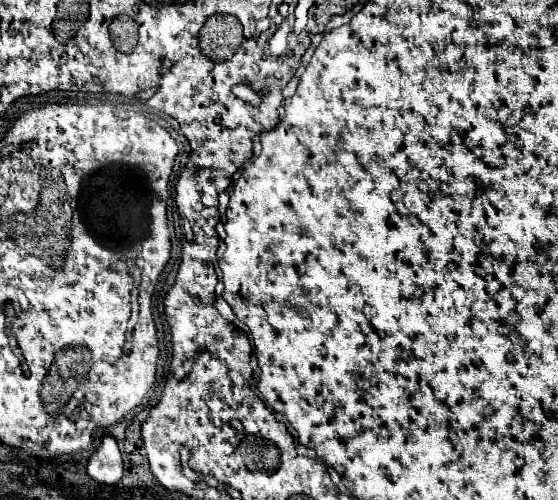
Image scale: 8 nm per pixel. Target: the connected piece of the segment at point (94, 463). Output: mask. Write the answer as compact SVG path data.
M102 436L100 448L88 460L88 474L100 484L118 484L122 478L122 456L112 436Z

